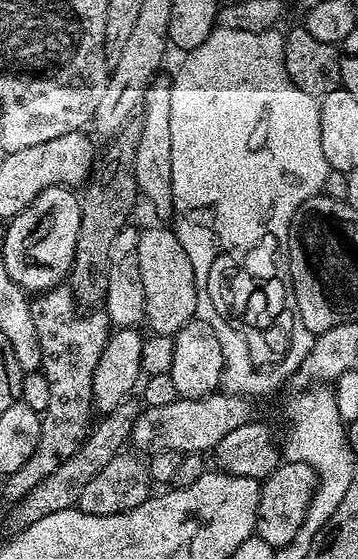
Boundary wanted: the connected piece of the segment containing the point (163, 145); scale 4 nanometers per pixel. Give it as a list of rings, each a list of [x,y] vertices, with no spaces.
[[[154,78],[147,86],[139,109],[142,137],[135,153],[134,176],[138,193],[149,199],[149,204],[161,216],[173,216],[173,191],[171,190],[171,94],[173,85],[168,79]]]

